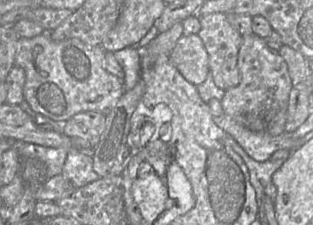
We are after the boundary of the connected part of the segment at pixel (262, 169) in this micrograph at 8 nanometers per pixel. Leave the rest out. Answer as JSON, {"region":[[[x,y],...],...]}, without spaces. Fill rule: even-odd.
{"region":[[[234,139],[229,140],[229,145],[233,151],[242,158],[249,171],[249,180],[255,189],[258,200],[258,209],[259,201],[262,198],[268,197],[274,201],[276,197],[276,187],[272,182],[272,175],[281,167],[285,160],[272,161],[269,158],[264,162],[258,162],[248,156]]]}

